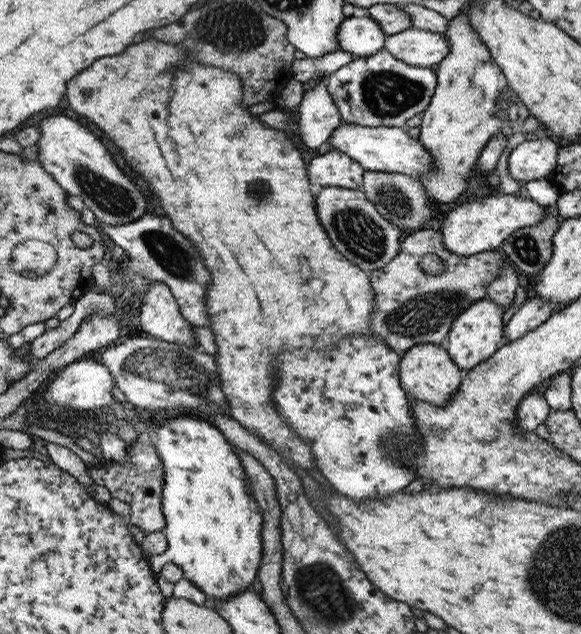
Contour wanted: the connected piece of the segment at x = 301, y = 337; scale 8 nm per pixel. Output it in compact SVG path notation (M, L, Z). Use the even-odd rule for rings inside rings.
M148 39L144 43L136 43L134 47L128 47L122 55L98 59L98 63L94 63L94 67L88 67L86 71L82 71L82 75L78 75L78 79L74 79L74 83L70 83L70 87L66 88L66 101L76 113L87 117L96 124L122 150L126 163L142 175L144 180L148 182L151 191L158 197L162 211L166 213L164 216L168 216L174 227L184 236L190 238L194 246L204 253L202 255L206 259L204 264L210 267L210 274L212 274L208 297L204 298L206 298L206 308L208 308L208 314L212 320L210 328L215 335L217 344L214 358L218 364L218 377L226 402L230 406L231 417L248 430L262 436L286 460L292 470L305 470L308 474L310 474L311 468L318 471L316 459L314 459L308 443L296 435L296 431L284 421L284 417L272 405L272 392L274 392L274 386L278 386L276 385L274 358L280 350L292 350L300 347L315 347L316 350L322 350L322 348L326 348L350 334L375 335L370 329L370 314L376 308L376 303L374 303L374 292L371 291L370 273L360 269L354 263L346 261L346 257L342 257L342 254L334 249L326 231L322 231L322 227L318 223L316 209L314 209L315 189L309 182L307 165L304 163L302 153L298 151L296 143L291 139L292 134L288 134L284 130L266 127L258 115L252 115L248 111L248 107L242 105L241 82L236 75L221 68L200 66L198 61L192 61L190 55L186 51L182 51L182 47L178 47L176 44L160 43L154 39ZM180 59L186 61L186 67L192 67L190 63L194 63L196 69L176 69L174 71L174 65Z

